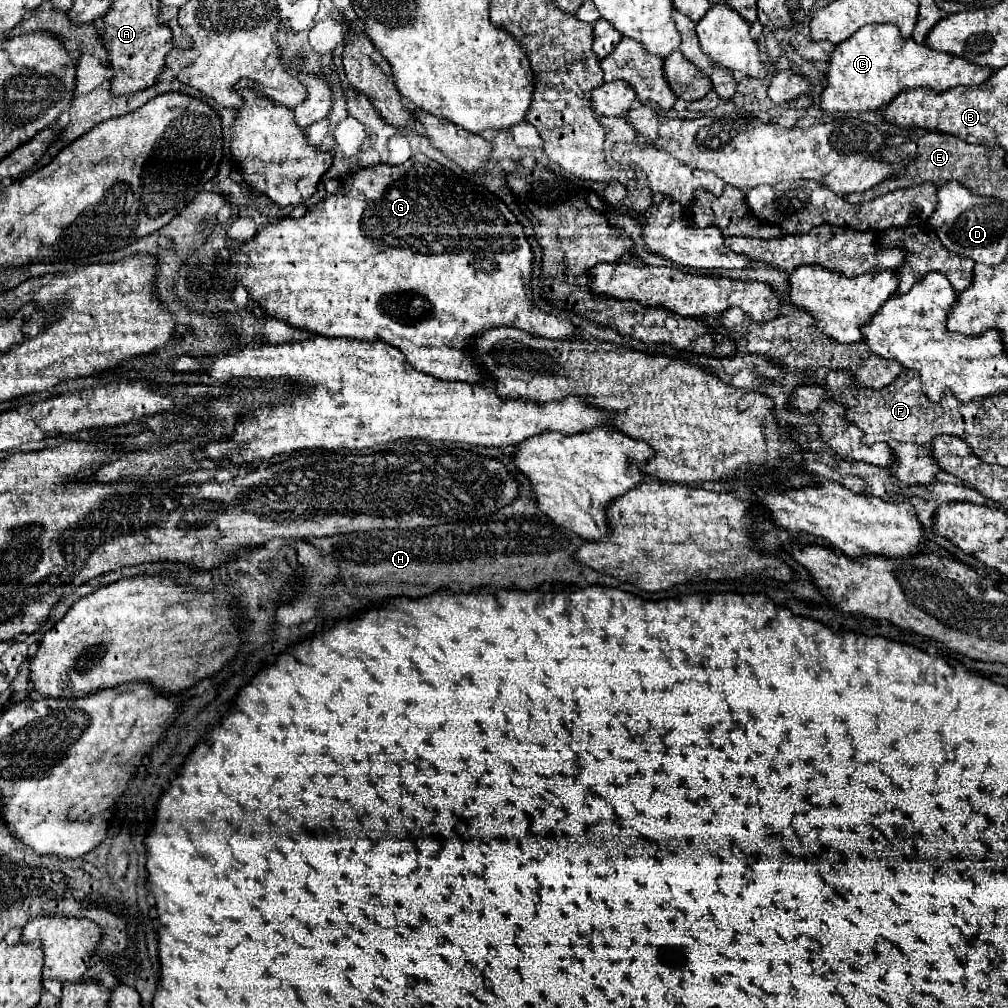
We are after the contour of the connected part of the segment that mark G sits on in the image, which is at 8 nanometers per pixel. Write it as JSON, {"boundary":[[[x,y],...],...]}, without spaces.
{"boundary":[[[422,153],[410,157],[402,165],[380,163],[374,167],[356,169],[356,173],[352,173],[352,177],[348,177],[344,181],[344,187],[338,195],[326,197],[322,203],[318,203],[314,209],[310,209],[302,219],[282,219],[278,223],[266,225],[262,231],[256,233],[256,237],[252,241],[242,243],[240,251],[234,253],[230,261],[232,261],[232,267],[222,267],[220,277],[228,285],[234,285],[236,281],[240,281],[248,289],[250,299],[254,299],[266,315],[278,317],[294,327],[304,327],[304,329],[308,329],[316,335],[324,335],[324,337],[344,337],[344,339],[360,339],[360,341],[378,341],[380,339],[384,343],[398,347],[414,369],[434,375],[444,381],[466,381],[466,383],[482,383],[486,387],[494,387],[492,375],[484,367],[482,367],[482,371],[478,371],[478,367],[474,367],[474,359],[470,359],[470,351],[466,351],[466,343],[470,343],[470,339],[474,339],[474,335],[480,335],[482,331],[498,329],[498,327],[516,327],[516,329],[528,331],[532,335],[548,337],[548,339],[558,339],[558,337],[574,339],[578,333],[576,325],[570,319],[564,319],[564,317],[558,317],[552,313],[544,313],[542,309],[538,309],[536,301],[532,299],[530,281],[532,281],[534,251],[524,233],[522,223],[508,209],[508,205],[500,197],[490,193],[486,187],[482,187],[466,177],[456,175],[452,169],[446,169],[444,165],[428,159]]]}

